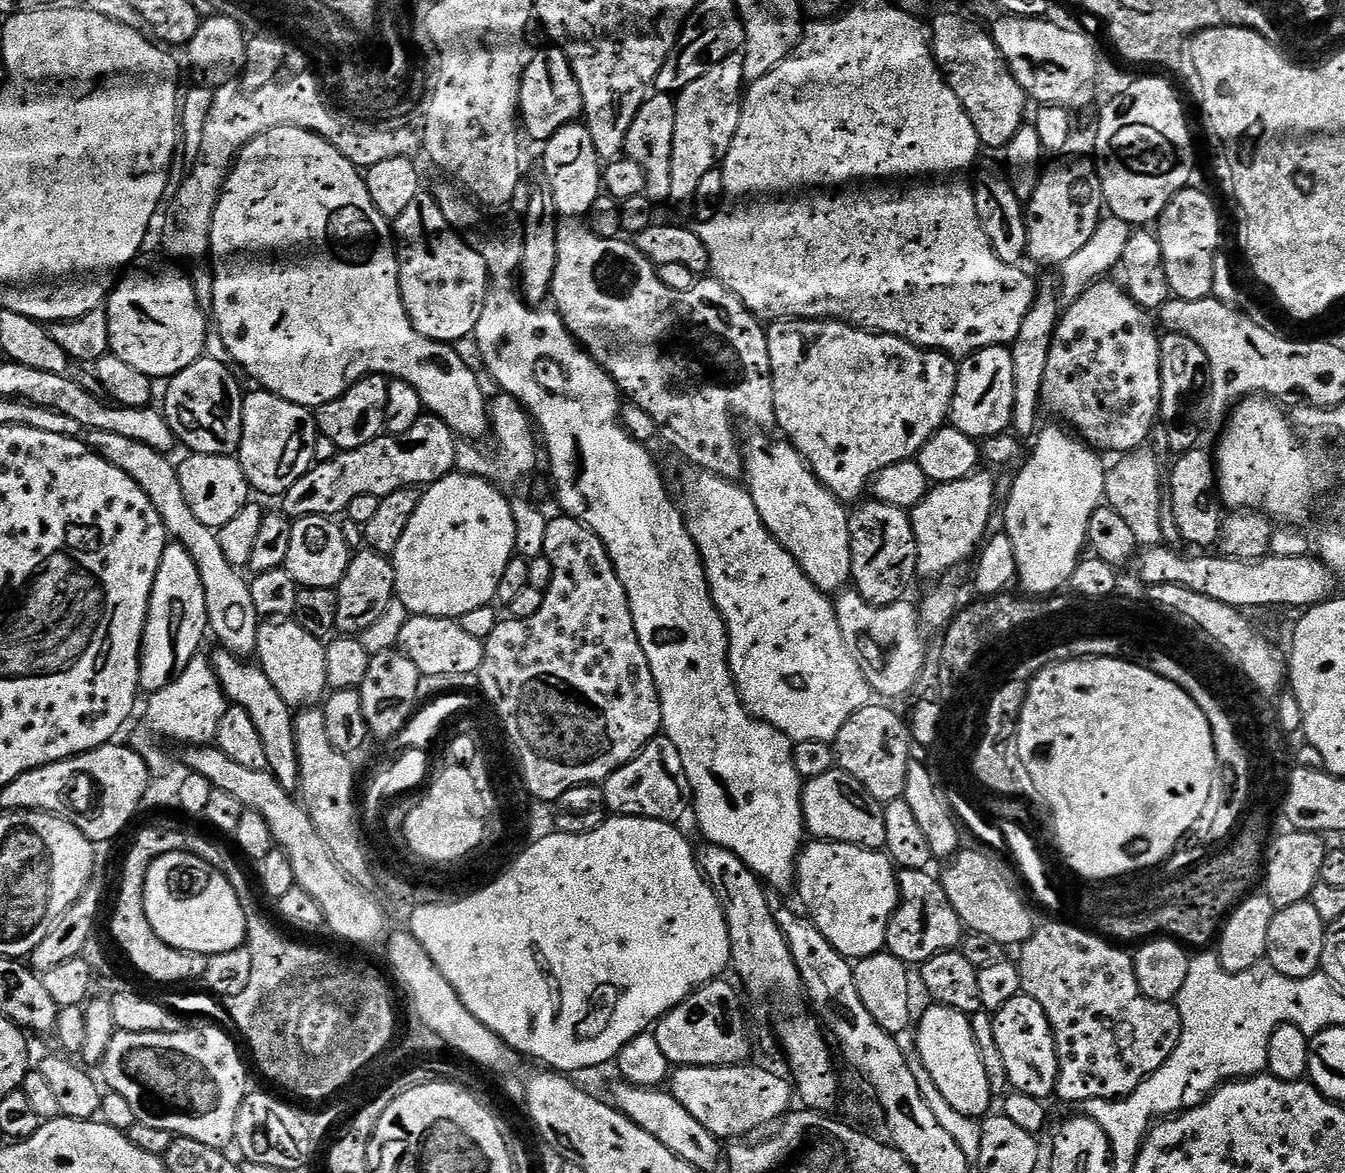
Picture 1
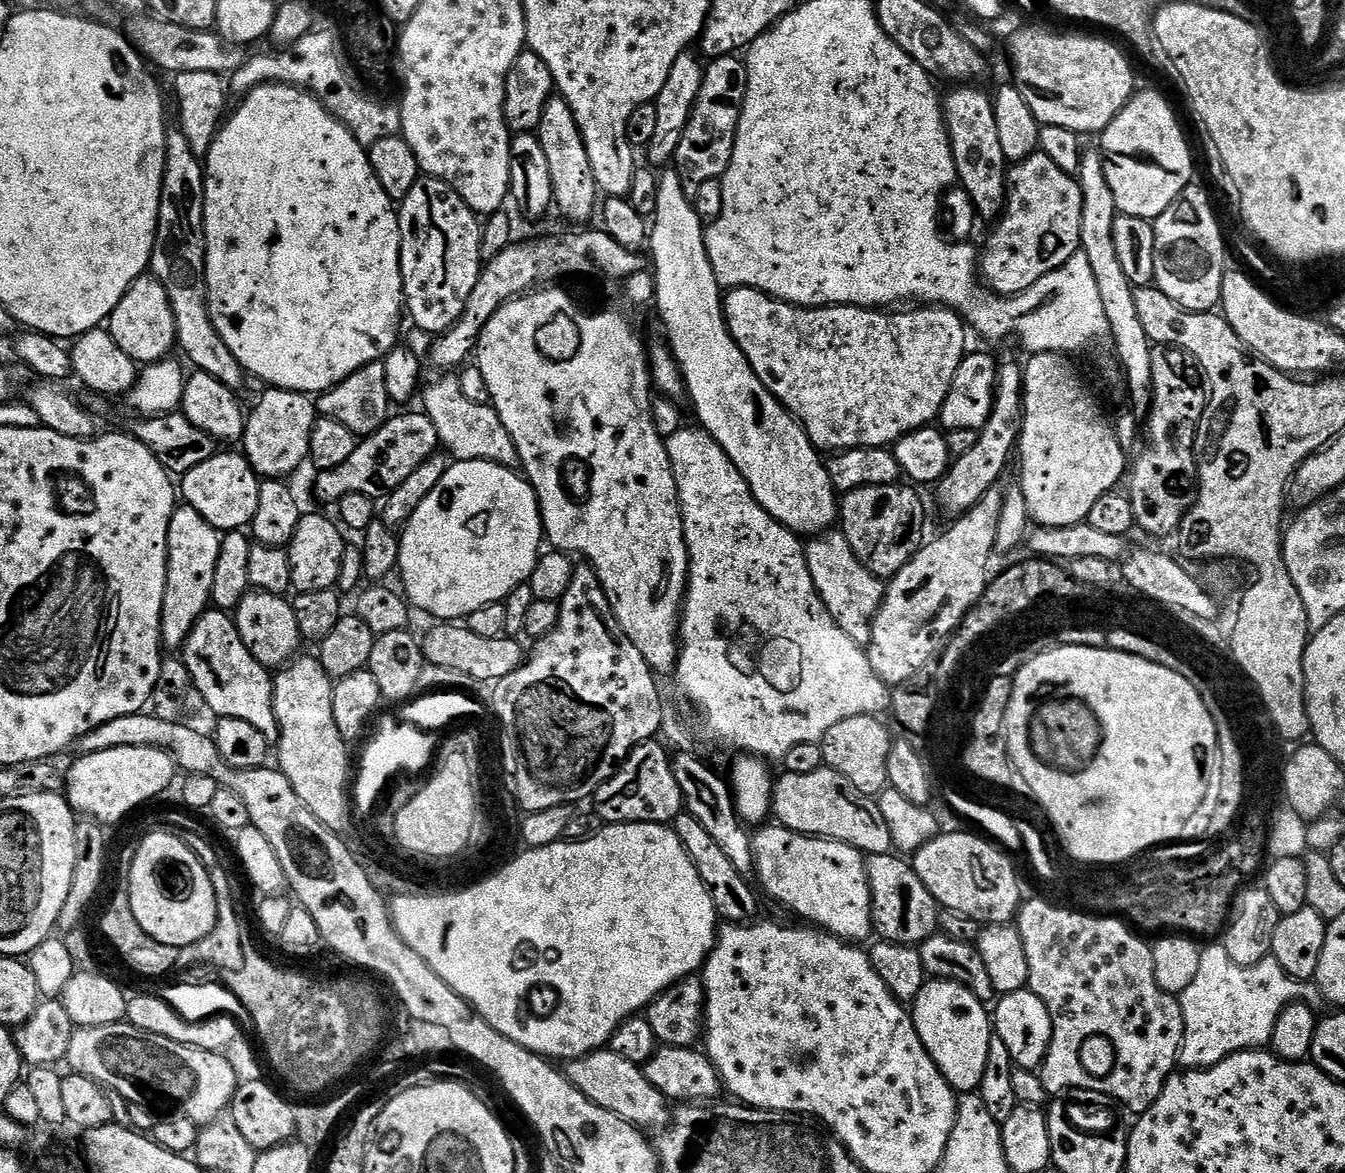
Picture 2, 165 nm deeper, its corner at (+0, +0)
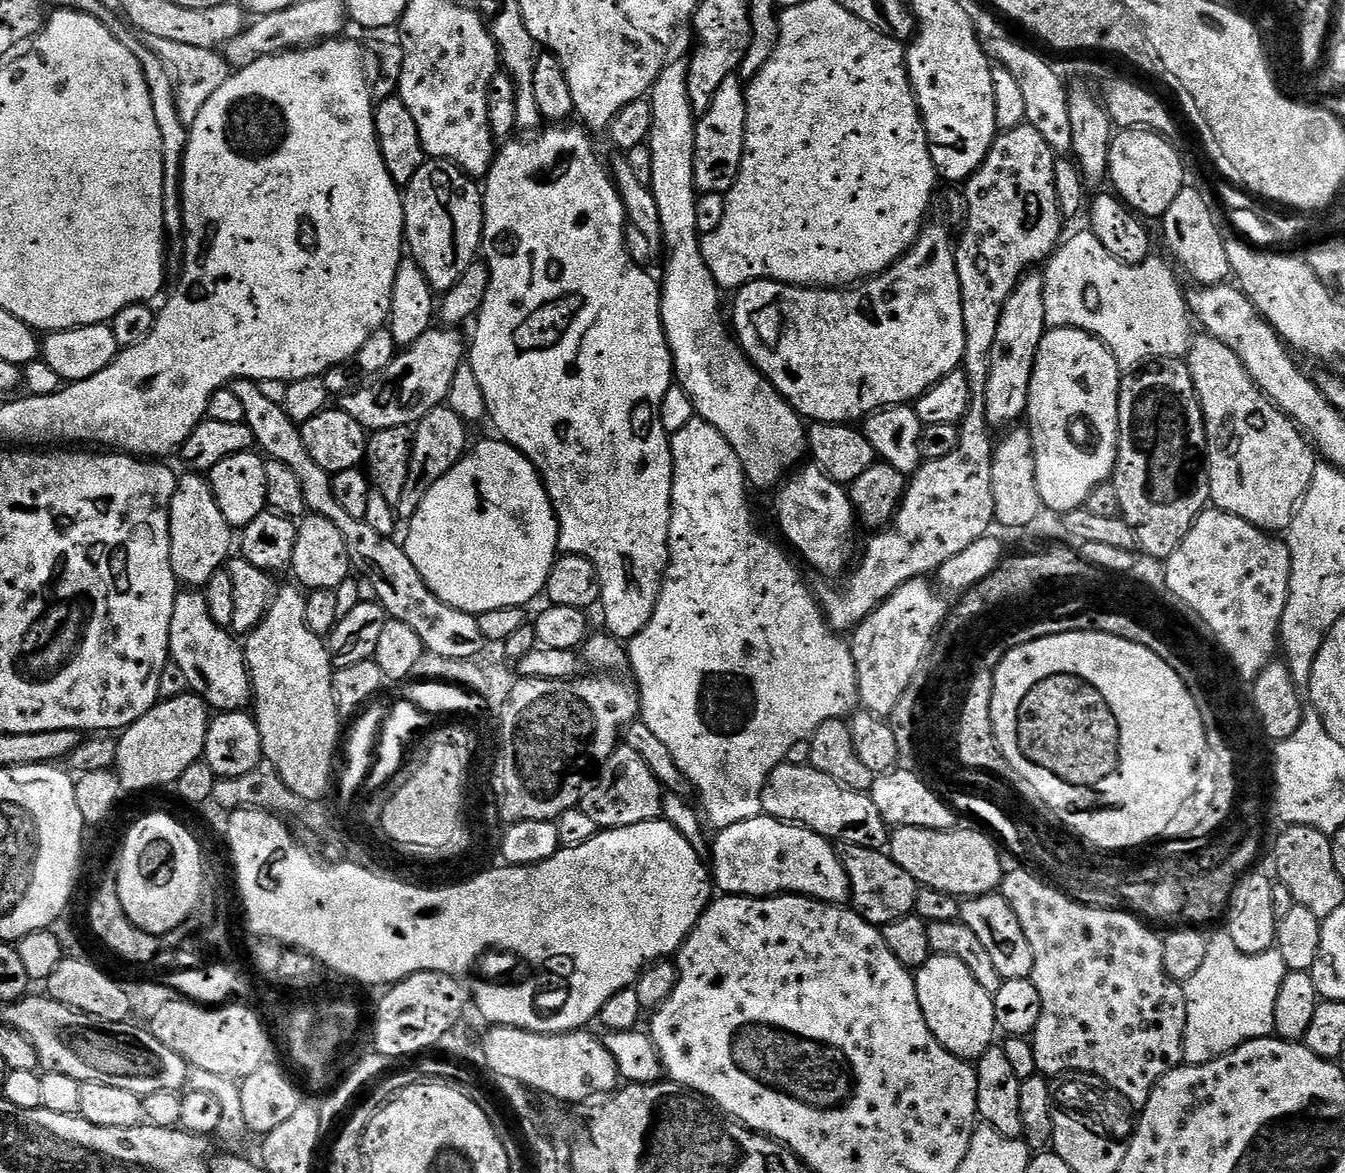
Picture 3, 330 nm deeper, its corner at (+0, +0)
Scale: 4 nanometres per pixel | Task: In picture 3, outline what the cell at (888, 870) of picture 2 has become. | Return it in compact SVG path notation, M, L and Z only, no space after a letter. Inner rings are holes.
M848 846L843 849L842 859L851 907L863 920L883 926L915 913L917 882L906 874L906 870L902 870L902 866L898 866L898 862L892 860L887 851Z

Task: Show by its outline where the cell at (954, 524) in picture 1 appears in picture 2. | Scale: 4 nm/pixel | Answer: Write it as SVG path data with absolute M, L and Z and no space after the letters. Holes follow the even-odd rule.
M1001 363L996 370L996 393L994 394L994 406L990 418L979 429L976 444L972 444L960 457L951 461L948 473L944 479L935 485L934 491L940 499L940 504L949 512L949 517L959 518L965 512L969 512L973 506L980 501L986 494L986 490L997 487L1001 483L1000 475L1004 472L1004 467L1008 464L1008 459L1013 459L1014 453L1017 451L1020 443L1020 431L1024 425L1024 369L1018 363L1004 364Z

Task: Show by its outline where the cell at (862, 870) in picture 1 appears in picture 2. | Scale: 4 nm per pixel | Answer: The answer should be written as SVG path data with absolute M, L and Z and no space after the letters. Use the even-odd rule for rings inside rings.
M764 826L751 837L755 879L760 880L764 892L772 900L777 900L784 908L797 912L801 921L832 933L840 940L864 942L872 931L872 891L868 881L868 866L865 853L854 846L837 840L819 840L816 836L803 836L791 832L789 828Z

